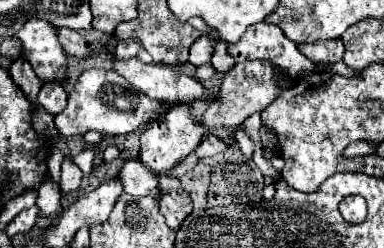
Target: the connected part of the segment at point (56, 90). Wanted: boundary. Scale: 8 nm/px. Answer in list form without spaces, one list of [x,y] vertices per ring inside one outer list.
[[[46,83],[41,88],[41,93],[37,97],[37,103],[51,115],[57,115],[65,109],[68,94],[64,87],[58,83]]]

